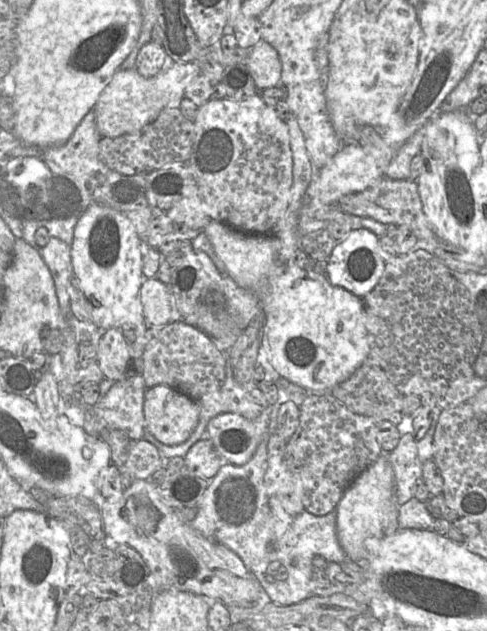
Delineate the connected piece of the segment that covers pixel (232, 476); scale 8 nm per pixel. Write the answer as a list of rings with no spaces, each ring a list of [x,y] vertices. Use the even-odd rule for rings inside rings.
[[[269,436],[259,443],[251,459],[244,465],[235,466],[223,464],[217,474],[209,481],[208,486],[198,504],[198,512],[190,525],[203,536],[225,545],[232,550],[253,574],[266,592],[267,598],[275,604],[289,606],[301,602],[312,595],[310,582],[312,580],[312,559],[322,556],[328,562],[342,564],[349,560],[341,547],[336,529],[336,512],[324,516],[315,516],[303,510],[297,515],[289,515],[279,501],[270,507],[264,475],[267,467]],[[268,542],[275,543],[274,551],[267,551]]]

